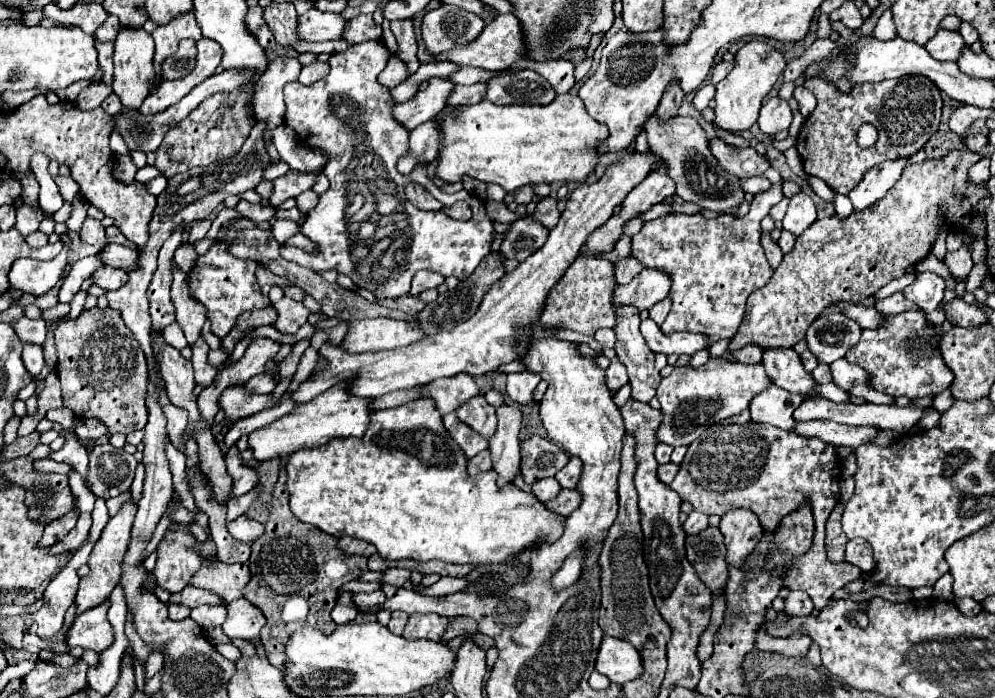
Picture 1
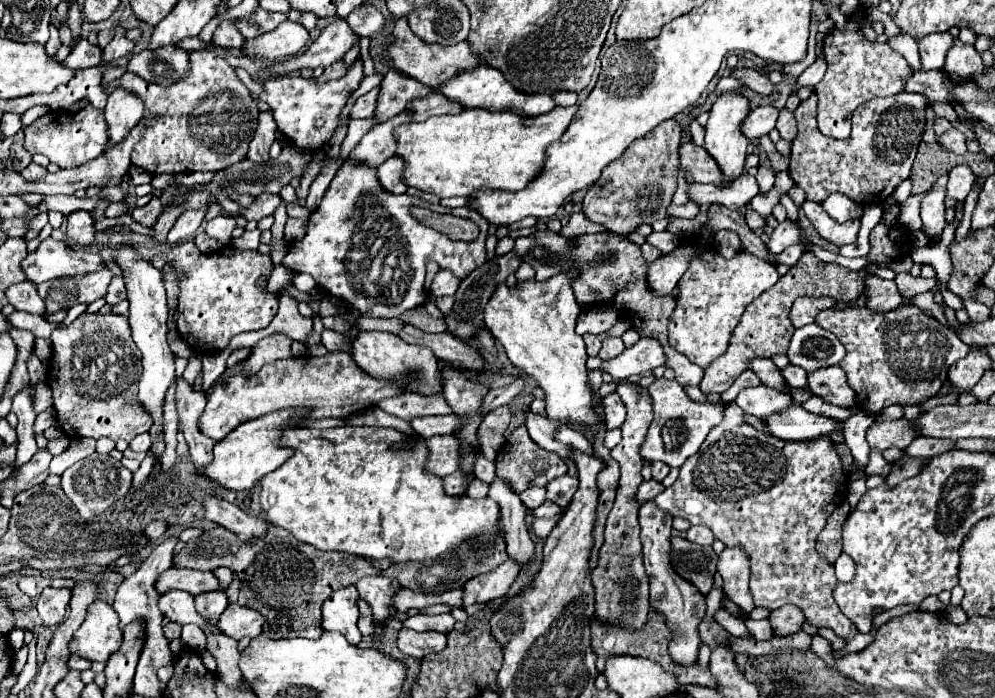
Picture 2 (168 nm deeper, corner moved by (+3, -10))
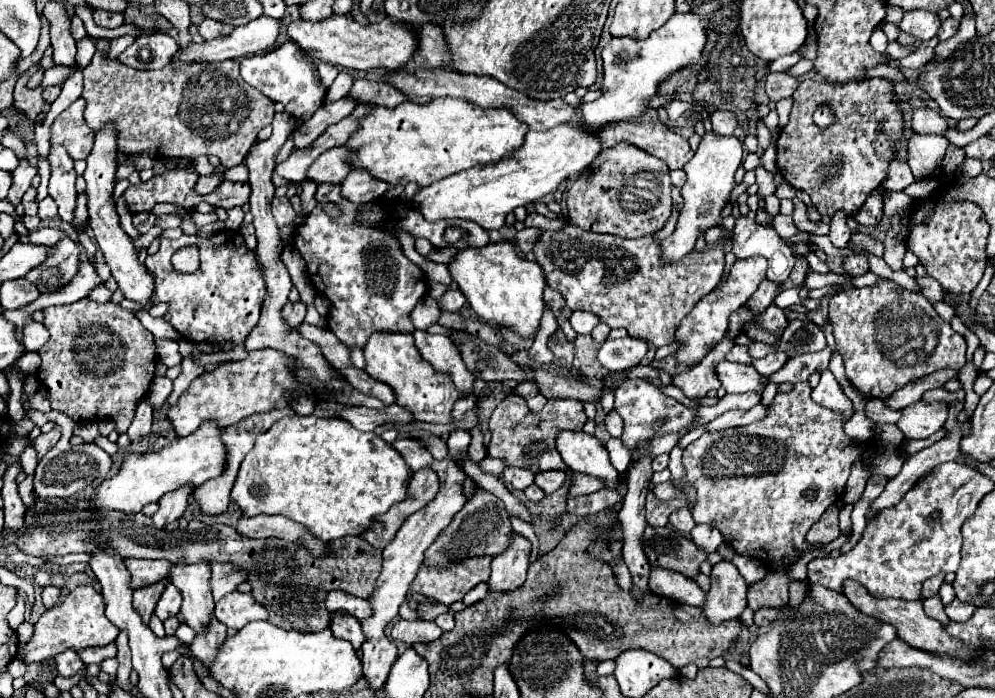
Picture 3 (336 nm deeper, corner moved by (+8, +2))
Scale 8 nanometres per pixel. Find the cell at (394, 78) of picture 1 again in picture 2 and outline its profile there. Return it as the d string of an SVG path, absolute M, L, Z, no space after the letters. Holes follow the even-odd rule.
M374 87L374 89L368 91L366 95L358 97L356 103L354 103L354 107L350 109L350 119L368 119L368 117L374 113L374 109L376 109L378 91L380 91L380 89Z

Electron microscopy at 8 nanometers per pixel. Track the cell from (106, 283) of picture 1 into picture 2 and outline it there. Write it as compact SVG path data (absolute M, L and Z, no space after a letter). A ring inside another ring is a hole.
M108 269L90 275L72 275L66 279L50 279L38 285L38 293L46 303L46 313L70 309L78 303L92 303L106 295L112 273Z

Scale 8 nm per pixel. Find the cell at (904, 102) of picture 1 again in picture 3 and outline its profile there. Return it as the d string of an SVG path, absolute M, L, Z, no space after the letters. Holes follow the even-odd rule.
M881 77L863 79L859 83L845 83L845 85L833 85L833 83L819 83L819 81L801 81L797 91L793 93L793 109L787 127L781 129L781 135L777 139L777 167L783 175L783 179L805 193L809 193L813 205L823 217L833 215L833 211L845 209L847 215L853 215L869 197L871 191L875 191L889 173L889 165L897 155L897 143L903 139L903 111L899 103L895 101L895 89L893 83ZM829 103L837 109L837 121L827 127L819 129L813 123L813 111L817 105Z

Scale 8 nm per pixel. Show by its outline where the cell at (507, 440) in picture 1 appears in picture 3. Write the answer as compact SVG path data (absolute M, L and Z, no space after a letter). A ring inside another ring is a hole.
M521 533L509 537L509 547L493 557L491 563L491 577L489 587L495 591L511 591L525 581L529 555L531 555L531 541Z

